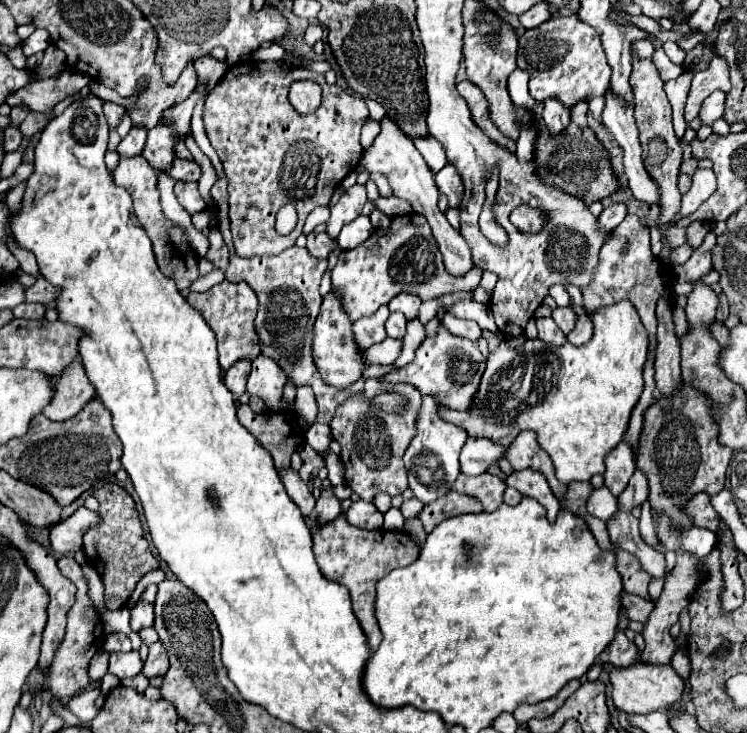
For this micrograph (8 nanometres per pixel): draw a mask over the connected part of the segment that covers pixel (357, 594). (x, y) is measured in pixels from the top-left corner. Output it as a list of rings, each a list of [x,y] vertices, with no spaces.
[[[351,500],[341,502],[341,514],[325,524],[313,524],[311,536],[313,536],[313,552],[317,558],[317,564],[321,572],[343,586],[349,588],[351,600],[353,600],[353,612],[369,640],[369,648],[377,648],[381,642],[379,626],[375,624],[373,614],[373,600],[375,600],[375,584],[391,570],[403,568],[417,560],[419,550],[411,542],[411,538],[405,532],[389,532],[389,530],[361,530],[347,522],[345,512],[349,510]]]

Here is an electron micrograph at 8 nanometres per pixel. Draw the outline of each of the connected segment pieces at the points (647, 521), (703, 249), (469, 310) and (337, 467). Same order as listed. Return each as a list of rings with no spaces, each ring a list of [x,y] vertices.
[[[648,501],[641,505],[641,516],[639,518],[639,530],[643,540],[651,547],[661,546],[665,548],[655,532],[655,524],[651,516],[651,507]]]
[[[709,232],[703,244],[691,254],[687,264],[675,268],[677,282],[695,282],[697,278],[705,276],[711,270],[711,248],[715,246],[715,234]]]
[[[461,300],[457,302],[449,314],[453,316],[459,316],[459,318],[471,318],[475,320],[483,330],[489,330],[493,334],[499,334],[495,322],[493,322],[493,316],[491,316],[491,310],[479,302],[473,302],[473,300]]]
[[[323,454],[325,456],[325,464],[329,470],[329,480],[333,486],[343,484],[343,463],[337,454]]]

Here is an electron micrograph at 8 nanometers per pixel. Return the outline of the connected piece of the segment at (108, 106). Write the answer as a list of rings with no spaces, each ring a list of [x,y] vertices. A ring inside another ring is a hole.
[[[103,102],[103,106],[105,106],[105,116],[107,116],[109,126],[115,128],[115,126],[123,120],[123,116],[125,116],[125,108],[119,106],[119,104],[113,104],[113,102]]]

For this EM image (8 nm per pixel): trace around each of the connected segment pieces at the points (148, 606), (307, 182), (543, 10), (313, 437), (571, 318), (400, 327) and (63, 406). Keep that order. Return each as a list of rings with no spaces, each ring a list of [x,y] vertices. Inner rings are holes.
[[[139,600],[133,608],[131,608],[131,630],[139,632],[141,628],[153,626],[153,604]]]
[[[247,60],[233,64],[225,70],[217,86],[209,92],[205,100],[205,132],[219,154],[225,176],[229,178],[229,220],[231,220],[231,234],[235,242],[235,250],[239,256],[263,256],[263,254],[279,254],[285,248],[293,246],[305,218],[317,206],[327,206],[335,188],[341,180],[353,172],[361,160],[363,148],[359,144],[359,134],[363,120],[369,118],[367,104],[361,96],[347,94],[341,86],[329,86],[323,74],[295,68],[289,62],[261,62],[261,60]],[[295,80],[315,80],[323,88],[323,100],[317,112],[313,114],[299,114],[287,94],[289,86]],[[293,204],[297,210],[297,226],[287,234],[281,236],[275,232],[275,214],[281,206]]]
[[[535,4],[527,14],[521,14],[519,16],[519,22],[525,30],[529,28],[537,28],[539,24],[543,24],[545,20],[549,18],[549,12],[547,12],[547,4]]]
[[[315,422],[305,433],[305,438],[307,438],[307,444],[311,444],[319,454],[323,454],[323,450],[331,442],[331,430],[327,424]]]
[[[555,308],[553,310],[553,320],[557,322],[557,326],[563,330],[563,334],[569,334],[575,326],[575,312],[571,308]]]
[[[393,312],[385,322],[387,336],[391,336],[391,338],[403,338],[405,328],[407,328],[407,318],[401,312]]]
[[[78,356],[75,364],[71,364],[71,368],[67,368],[67,372],[53,382],[53,396],[51,402],[43,408],[43,414],[49,420],[57,420],[57,422],[69,420],[93,396],[95,396],[95,388],[89,382],[81,358]]]

